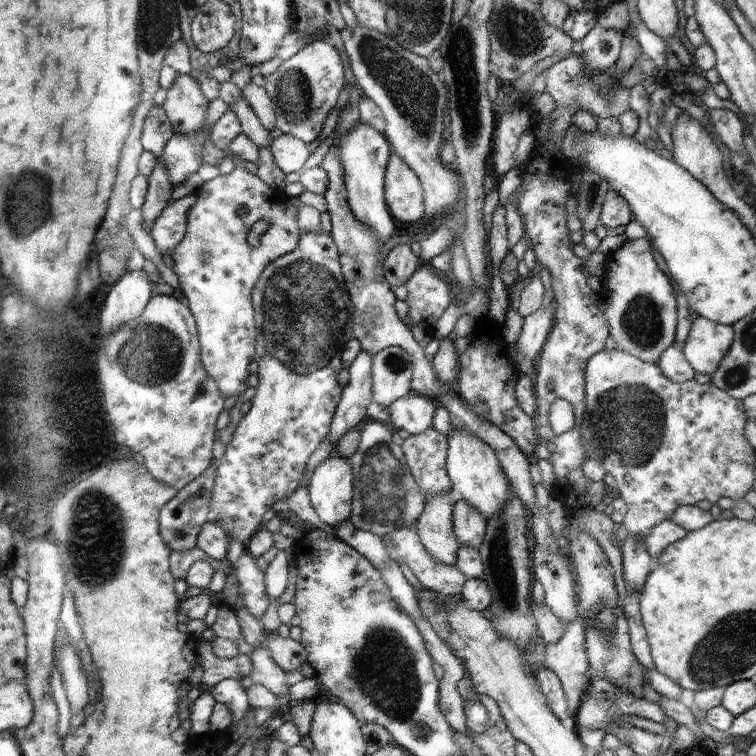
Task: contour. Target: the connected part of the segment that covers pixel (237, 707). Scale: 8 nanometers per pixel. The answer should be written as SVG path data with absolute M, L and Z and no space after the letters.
M221 680L216 686L205 692L212 694L216 703L220 702L228 707L228 710L232 712L234 723L240 722L246 715L249 694L242 690L242 686L236 680Z

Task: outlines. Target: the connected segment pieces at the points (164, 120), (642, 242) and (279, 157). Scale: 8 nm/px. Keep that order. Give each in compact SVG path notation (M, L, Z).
M159 105L154 106L145 124L143 134L145 150L154 152L154 154L157 154L162 159L166 146L174 135L173 122L170 120L165 107Z
M646 238L627 240L620 250L612 252L606 257L607 267L603 274L605 279L605 296L608 303L606 316L612 329L612 338L620 351L628 352L632 356L650 364L660 362L661 355L672 346L674 330L676 330L676 296L668 276L658 268L650 242Z
M286 133L278 136L269 147L278 168L286 174L299 172L311 155L305 142Z

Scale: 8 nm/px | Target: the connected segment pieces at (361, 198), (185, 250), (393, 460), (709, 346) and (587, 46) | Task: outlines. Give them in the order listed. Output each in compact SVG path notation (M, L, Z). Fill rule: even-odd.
M359 121L348 134L339 138L338 156L344 168L345 187L348 189L349 206L353 210L354 216L378 234L378 238L383 244L394 234L394 220L388 214L386 208L387 200L384 200L384 172L386 164L392 158L392 148L388 140L384 140L378 130L372 128L370 124Z
M231 157L235 168L228 175L218 175L204 183L198 194L198 202L190 214L188 236L173 252L175 260L174 271L179 277L181 288L186 295L189 305L197 317L201 332L203 361L206 368L210 368L210 376L222 384L222 392L226 398L230 394L242 394L248 388L248 364L254 360L254 342L256 342L256 326L254 326L254 308L250 302L254 285L262 270L280 259L281 256L292 252L298 246L301 228L292 212L280 208L272 202L272 190L258 175L252 176L242 164L240 157ZM268 218L268 230L260 237L260 246L252 248L246 242L246 234L250 226L260 220Z
M367 419L360 430L358 450L349 457L354 475L349 519L356 528L385 538L399 526L412 526L417 522L425 507L425 495L408 468L403 448L392 440L393 428Z
M697 316L691 322L683 352L697 372L711 377L733 340L734 330L730 325L716 324L704 316Z
M597 24L580 42L582 60L594 72L611 68L618 60L625 32Z

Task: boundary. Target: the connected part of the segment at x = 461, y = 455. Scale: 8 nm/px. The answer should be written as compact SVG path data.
M450 430L448 441L448 473L453 481L453 492L472 508L484 512L486 519L500 512L512 498L513 491L508 477L500 468L500 458L494 448L473 433L458 430Z

